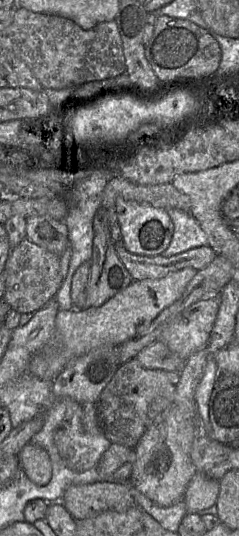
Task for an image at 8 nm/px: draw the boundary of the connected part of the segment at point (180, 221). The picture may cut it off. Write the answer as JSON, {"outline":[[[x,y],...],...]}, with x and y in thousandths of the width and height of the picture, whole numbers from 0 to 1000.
{"outline":[[[728,388],[699,390],[695,396],[724,418],[724,437],[674,478],[715,479],[870,457],[858,433],[795,397]]]}

